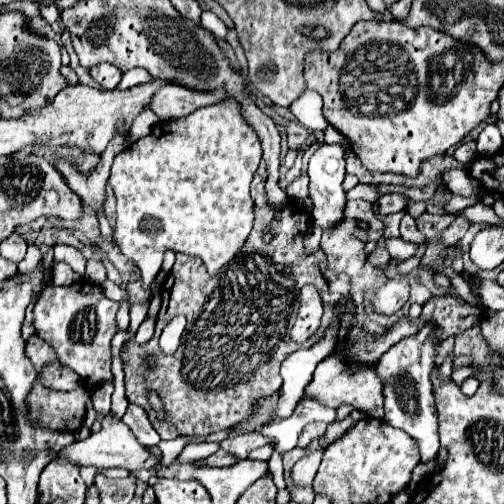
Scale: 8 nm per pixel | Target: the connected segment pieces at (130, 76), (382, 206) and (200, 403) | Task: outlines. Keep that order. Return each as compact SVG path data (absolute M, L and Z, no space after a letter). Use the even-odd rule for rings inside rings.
M132 68L132 70L122 74L122 80L120 80L118 88L120 90L128 90L128 86L136 86L140 82L148 82L148 78L152 78L148 70L144 70L144 68Z
M386 194L378 200L378 210L380 214L394 214L402 212L406 208L406 198L402 194Z
M256 174L250 188L255 220L250 236L238 254L238 262L234 264L234 276L224 278L224 274L218 274L212 278L200 258L178 252L176 264L162 288L162 308L158 312L156 334L148 346L144 346L144 352L154 356L156 368L146 372L148 376L142 376L130 372L130 366L124 366L128 400L148 412L156 432L164 440L176 438L178 434L208 436L226 430L244 420L256 400L280 390L280 364L286 354L300 348L300 344L290 340L290 330L296 320L298 294L302 286L314 284L318 288L326 312L338 312L340 302L346 302L344 292L332 292L330 284L324 280L324 252L318 250L306 254L302 248L302 238L308 230L308 212L290 202L282 216L300 216L300 230L280 228L272 242L264 242L264 230L274 224L274 214L266 202L262 176ZM176 314L186 316L188 324L182 336L182 346L176 354L166 356L158 348L158 336ZM148 388L158 390L162 396L168 414L164 422L156 420L156 414L144 398Z

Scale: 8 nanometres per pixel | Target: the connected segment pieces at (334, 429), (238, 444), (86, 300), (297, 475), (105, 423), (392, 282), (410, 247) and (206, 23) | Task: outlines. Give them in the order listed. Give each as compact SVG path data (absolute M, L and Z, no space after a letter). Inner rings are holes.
M346 416L342 422L332 422L330 426L328 426L328 430L326 430L326 434L324 434L324 444L330 444L332 440L336 440L336 438L340 438L350 426L354 426L354 422L350 420L350 416Z
M250 432L250 434L238 434L238 436L234 436L234 438L222 440L222 442L220 442L220 448L224 448L224 450L230 452L230 454L234 454L238 460L244 460L244 458L248 458L248 454L250 454L254 448L264 446L264 444L268 444L268 442L272 442L272 440L266 438L266 436L262 436L262 434L258 434L258 432Z
M78 280L72 286L46 286L34 304L34 328L56 350L62 366L68 366L80 378L112 378L110 340L116 334L118 308L120 302L106 298L104 290L88 280Z
M314 452L310 456L300 458L294 464L294 468L290 472L290 478L292 478L292 482L294 482L296 488L308 488L308 486L312 486L316 470L318 470L318 464L320 464L320 458L322 458L322 452Z
M106 416L102 420L102 430L96 434L90 434L86 440L82 442L74 442L70 446L64 446L62 450L56 452L58 458L66 458L72 464L78 466L96 466L98 470L104 468L126 468L130 472L136 472L140 468L152 468L156 466L156 458L134 438L134 434L130 432L130 428L124 422L112 420L110 416Z
M394 262L392 266L388 266L386 278L388 282L376 290L372 304L374 304L374 310L380 314L394 314L408 302L408 282L398 274L398 270L394 268Z
M390 238L386 241L387 250L392 258L406 260L416 253L414 244L401 238Z
M203 10L201 14L201 25L216 37L227 40L227 28L214 13Z

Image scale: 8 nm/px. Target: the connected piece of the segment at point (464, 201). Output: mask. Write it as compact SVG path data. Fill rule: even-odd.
M454 194L449 203L446 205L445 212L457 214L470 204L471 204L470 199Z

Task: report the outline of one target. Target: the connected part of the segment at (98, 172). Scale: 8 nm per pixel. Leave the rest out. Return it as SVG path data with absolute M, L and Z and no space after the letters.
M124 134L116 136L116 138L108 144L108 150L100 156L98 166L96 166L92 172L88 172L88 174L78 172L78 170L76 170L70 162L66 162L66 160L58 160L58 164L56 164L56 168L64 174L64 180L68 182L68 186L70 186L78 196L82 196L84 206L88 206L88 208L94 210L94 212L104 210L106 184L108 184L110 166L112 166L114 156L116 156L116 154L120 152L120 148L122 148L122 142L124 142Z

